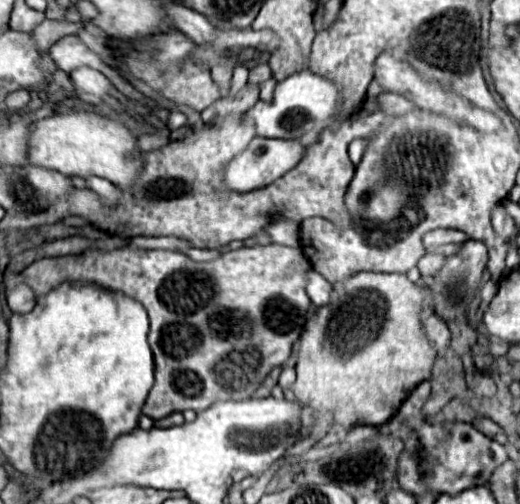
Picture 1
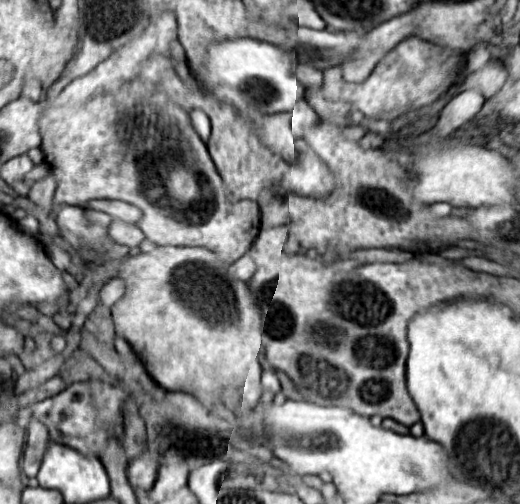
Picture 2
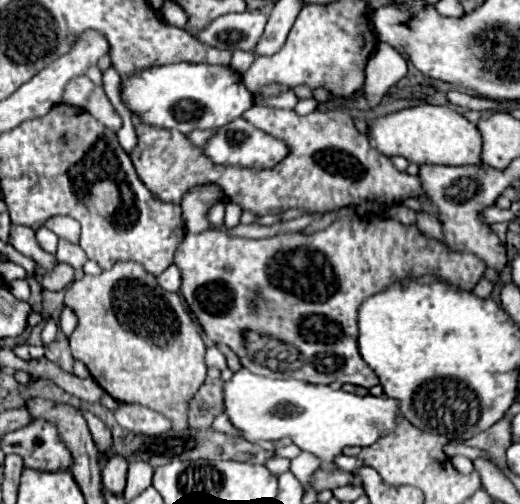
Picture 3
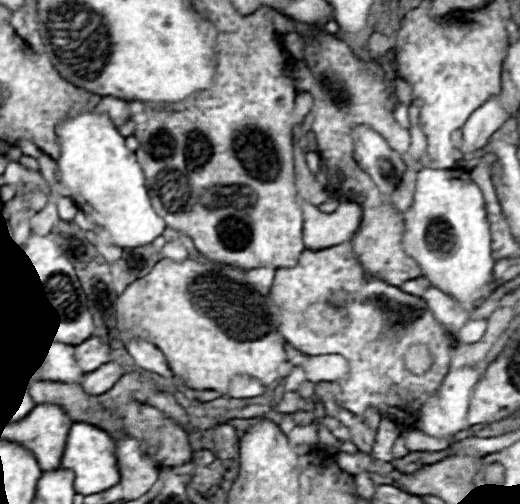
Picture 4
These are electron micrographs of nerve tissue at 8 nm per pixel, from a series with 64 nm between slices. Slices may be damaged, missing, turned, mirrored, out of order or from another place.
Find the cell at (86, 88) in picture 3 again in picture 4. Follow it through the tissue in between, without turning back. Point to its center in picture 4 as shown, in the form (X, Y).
(474, 330)

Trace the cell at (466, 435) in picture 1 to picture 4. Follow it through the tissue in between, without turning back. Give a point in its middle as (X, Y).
(138, 471)

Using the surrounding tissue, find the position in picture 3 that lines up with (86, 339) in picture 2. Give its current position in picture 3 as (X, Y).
(48, 369)

